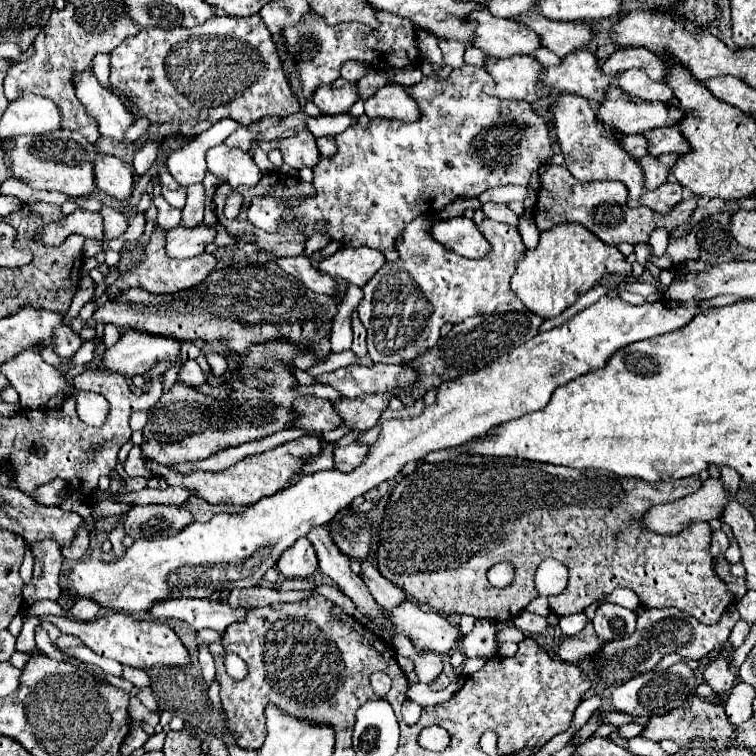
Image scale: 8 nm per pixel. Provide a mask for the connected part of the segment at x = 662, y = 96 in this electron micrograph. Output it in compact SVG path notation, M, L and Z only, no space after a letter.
M631 68L623 72L617 82L619 82L619 88L623 88L623 92L641 100L669 102L673 98L673 90L665 82L655 82L647 78L647 74L639 68Z

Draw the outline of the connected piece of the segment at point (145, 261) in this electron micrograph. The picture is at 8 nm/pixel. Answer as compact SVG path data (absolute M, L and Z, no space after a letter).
M155 228L151 234L151 240L141 256L141 264L127 270L125 274L121 274L117 278L117 282L107 290L109 298L117 298L119 294L123 294L129 288L141 288L147 292L181 292L187 288L193 288L197 284L201 284L217 265L217 259L212 254L199 254L195 258L189 260L169 260L165 254L165 230L163 228Z

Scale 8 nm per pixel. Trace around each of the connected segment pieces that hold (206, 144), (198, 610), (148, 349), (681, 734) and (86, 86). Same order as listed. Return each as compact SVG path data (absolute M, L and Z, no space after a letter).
M223 118L217 124L213 124L207 132L195 136L189 146L173 152L167 158L167 170L171 172L171 176L181 184L181 186L189 186L189 184L197 184L203 182L207 166L205 166L205 152L217 144L221 144L231 132L235 132L239 128L239 122L235 122L233 118Z
M171 598L171 600L161 600L147 610L147 616L153 620L183 620L195 630L211 628L211 630L227 630L229 624L243 620L247 610L239 608L233 610L229 604L221 602L211 602L207 598L201 600L189 600L189 598Z
M127 330L115 346L105 350L101 370L121 372L125 378L131 378L149 372L157 362L169 362L175 366L181 360L181 344L181 340L171 336Z
M695 696L695 698L691 698L691 702L687 702L687 706L681 706L679 710L671 710L671 714L649 718L649 722L645 724L645 728L641 732L641 738L653 740L653 742L671 738L683 748L683 742L687 742L693 736L701 736L701 738L707 738L707 746L703 746L703 750L723 750L723 748L727 748L727 738L733 736L733 730L735 730L735 726L729 722L723 704L711 704L711 702Z
M81 74L75 78L77 98L81 98L87 112L99 124L99 132L115 142L125 138L125 132L135 122L135 114L109 90L105 90L93 74Z

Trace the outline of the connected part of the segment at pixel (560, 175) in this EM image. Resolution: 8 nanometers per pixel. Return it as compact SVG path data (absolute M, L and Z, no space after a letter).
M551 164L541 176L539 200L533 210L537 214L535 224L539 230L551 230L553 226L559 226L559 224L577 222L587 230L591 230L605 244L619 244L619 242L647 244L651 232L657 228L665 228L671 234L681 224L689 224L695 208L697 208L695 196L677 202L673 210L667 214L657 214L647 206L631 208L627 206L627 186L623 182L579 182L577 178L571 176L571 172L565 166Z

